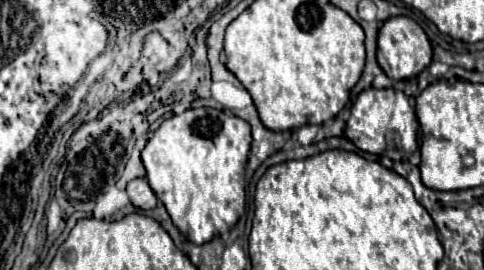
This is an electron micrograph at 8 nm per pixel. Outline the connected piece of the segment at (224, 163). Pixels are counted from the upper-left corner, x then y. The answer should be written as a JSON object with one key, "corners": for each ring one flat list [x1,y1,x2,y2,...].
{"corners":[[188,109,182,115,166,119,150,137,142,149,142,163,146,167,146,179,158,201,166,207,172,223,194,245,204,245,210,239,228,233,240,219,246,203,244,193,244,169,250,153,250,125,218,109]]}

